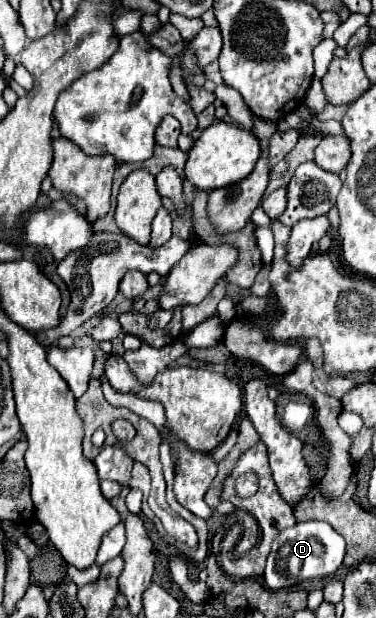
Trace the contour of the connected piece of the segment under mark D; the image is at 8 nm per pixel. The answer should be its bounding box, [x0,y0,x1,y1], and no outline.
[265,522,345,590]

